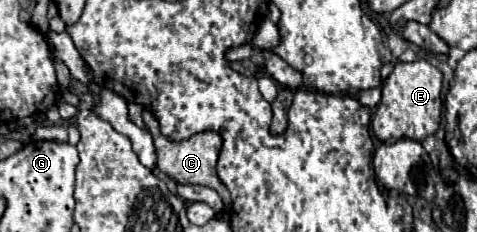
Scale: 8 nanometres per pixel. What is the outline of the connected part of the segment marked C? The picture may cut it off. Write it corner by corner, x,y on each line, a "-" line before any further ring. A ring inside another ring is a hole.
142,110
142,120
148,128
148,132
154,138
154,146
156,146
156,168
166,174
168,178
172,178
178,184
200,184
200,186
208,186
214,188
224,202
224,210
228,212
231,209
230,192
226,190
226,186
220,182
218,174
216,174
216,160
218,160
218,152
222,148
222,138
218,132
202,132
202,134
194,134
190,136
186,142
170,142
166,136
160,134
158,130
158,120
154,118
154,114
150,114
150,110

